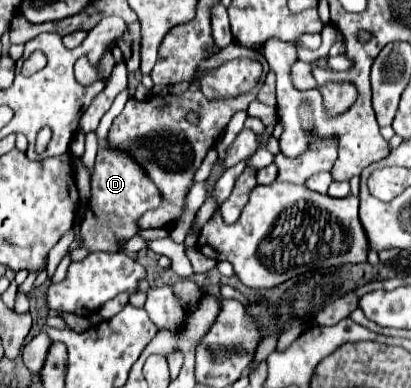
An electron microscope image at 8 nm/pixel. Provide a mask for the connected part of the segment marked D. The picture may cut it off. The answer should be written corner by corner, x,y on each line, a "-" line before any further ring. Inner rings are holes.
105,144
97,150
95,174
91,178
91,196
79,228
81,246
89,252
121,252
123,244
137,234
137,220
145,212
159,208
161,202
161,192
145,174
143,166
129,152

